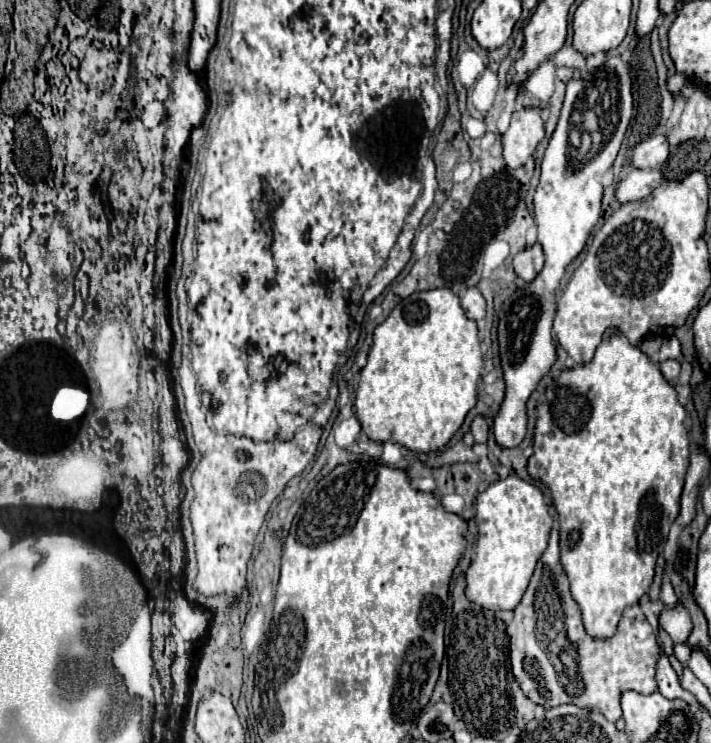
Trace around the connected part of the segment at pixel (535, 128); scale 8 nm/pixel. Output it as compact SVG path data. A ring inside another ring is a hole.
M521 109L513 113L511 125L503 135L503 157L507 165L513 169L523 167L543 137L545 127L539 109Z

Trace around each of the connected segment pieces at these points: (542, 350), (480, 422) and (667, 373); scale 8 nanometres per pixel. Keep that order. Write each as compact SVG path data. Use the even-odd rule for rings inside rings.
M609 57L591 73L589 79L567 83L561 115L545 151L541 179L533 197L535 225L539 231L539 243L545 251L545 267L529 287L525 285L525 289L511 293L499 309L497 339L505 397L493 423L493 435L501 447L511 449L523 441L527 429L527 399L557 361L557 343L551 331L557 313L555 295L565 269L583 251L589 233L601 217L601 177L613 165L633 115L629 73L631 69L621 57Z
M481 415L473 419L473 423L471 423L471 433L473 433L475 443L487 443L489 427L487 427L487 421L485 421Z
M669 359L669 361L659 363L659 369L661 369L663 377L665 377L667 381L671 381L671 379L677 379L677 377L679 377L679 369L681 369L681 365L679 365L677 361Z

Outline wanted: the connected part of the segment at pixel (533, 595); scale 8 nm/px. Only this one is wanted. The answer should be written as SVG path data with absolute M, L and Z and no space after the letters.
M557 525L551 529L549 547L541 555L541 559L535 567L531 583L529 583L519 607L515 609L513 621L507 625L507 635L509 635L513 675L519 679L525 695L531 701L543 705L545 709L551 709L551 707L557 707L563 703L573 703L573 705L583 707L583 709L595 709L595 711L603 713L609 721L615 723L617 719L621 719L619 701L621 701L621 695L625 691L633 689L633 691L643 693L643 695L651 695L653 691L657 691L655 665L661 657L661 649L659 649L657 639L655 639L651 625L647 621L621 617L617 633L607 641L593 639L585 633L583 623L581 623L579 605L573 601L573 597L569 593L567 575L559 563L559 527Z

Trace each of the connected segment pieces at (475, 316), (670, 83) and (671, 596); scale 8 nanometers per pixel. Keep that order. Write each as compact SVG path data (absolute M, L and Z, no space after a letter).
M475 287L467 289L467 293L461 297L461 307L463 307L465 315L473 321L479 321L485 317L485 299L479 293L479 289L475 289Z
M675 73L667 79L667 89L671 91L673 97L679 97L679 93L685 85L687 85L687 75L683 75L683 73Z
M667 582L661 587L661 601L667 605L667 607L675 607L677 605L677 595L673 593L673 587L670 582Z

